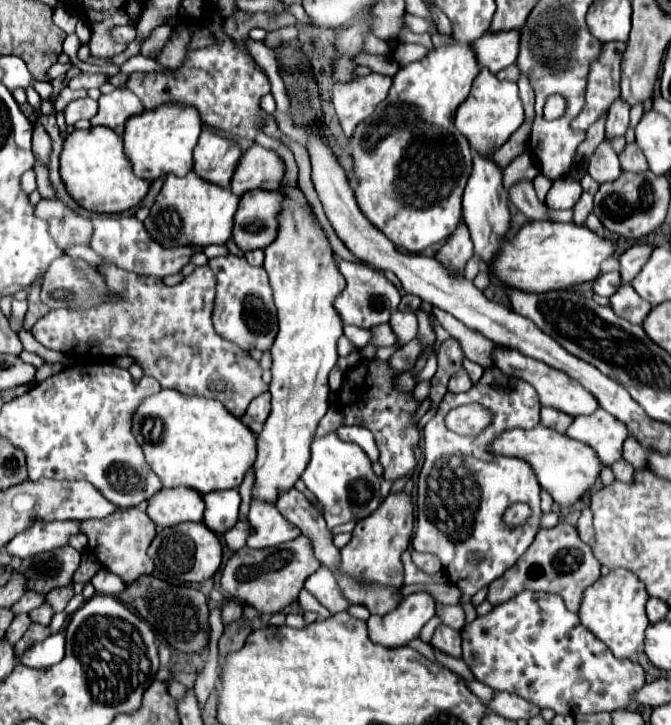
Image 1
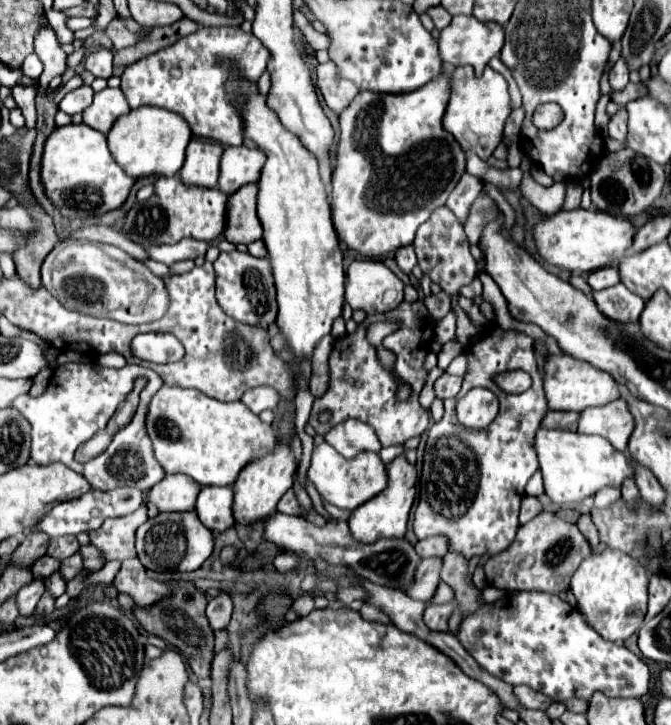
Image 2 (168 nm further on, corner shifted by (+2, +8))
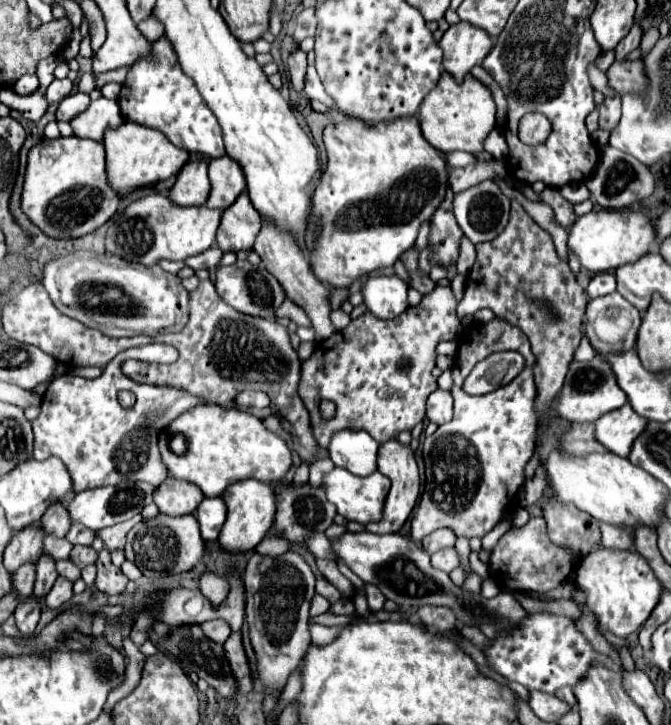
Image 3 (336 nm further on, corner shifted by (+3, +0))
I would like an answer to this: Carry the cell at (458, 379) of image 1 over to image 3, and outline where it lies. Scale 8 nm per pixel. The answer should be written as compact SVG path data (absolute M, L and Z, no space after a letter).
M436 389L426 403L426 417L430 423L444 425L452 419L452 395L450 391Z

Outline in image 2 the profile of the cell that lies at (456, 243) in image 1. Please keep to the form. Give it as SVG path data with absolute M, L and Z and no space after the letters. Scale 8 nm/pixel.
M465 173L463 177L461 177L461 181L457 183L457 187L455 187L455 191L451 193L451 197L447 199L447 209L451 209L453 213L455 213L455 217L459 219L459 223L461 225L465 225L467 223L467 217L469 217L469 209L471 209L471 205L473 205L473 201L475 201L475 197L479 195L479 191L483 189L483 183L481 183L481 179L479 177L475 177L475 175L469 175L469 173Z

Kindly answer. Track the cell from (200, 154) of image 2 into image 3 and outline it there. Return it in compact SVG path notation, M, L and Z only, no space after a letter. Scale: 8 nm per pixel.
M192 157L190 163L186 163L176 179L176 183L172 185L168 197L170 201L174 201L174 205L202 205L206 203L208 199L208 193L210 193L210 179L208 179L208 163L204 159L198 159L198 157Z

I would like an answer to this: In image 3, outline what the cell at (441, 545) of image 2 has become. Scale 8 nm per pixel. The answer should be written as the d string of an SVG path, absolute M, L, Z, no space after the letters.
M436 529L434 533L430 533L422 539L422 547L428 555L432 555L444 547L452 547L454 543L456 543L456 535L452 529Z

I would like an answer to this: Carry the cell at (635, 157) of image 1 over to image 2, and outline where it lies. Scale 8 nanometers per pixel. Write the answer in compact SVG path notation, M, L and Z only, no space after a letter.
M621 109L617 115L611 117L611 123L609 123L609 135L617 141L625 141L627 139L627 113L625 109Z

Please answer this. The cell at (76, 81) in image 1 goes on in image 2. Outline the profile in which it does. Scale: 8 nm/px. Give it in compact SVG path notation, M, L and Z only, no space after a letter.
M99 49L99 51L89 53L85 57L83 65L85 65L85 71L93 73L95 77L101 77L101 79L111 77L111 53L107 49Z

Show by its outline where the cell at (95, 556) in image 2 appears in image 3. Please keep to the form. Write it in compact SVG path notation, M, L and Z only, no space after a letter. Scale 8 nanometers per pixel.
M106 549L100 551L96 567L98 567L98 577L96 577L94 585L96 585L98 591L102 591L106 595L118 595L118 593L122 593L126 589L128 577L120 571L120 567L112 565L110 553Z

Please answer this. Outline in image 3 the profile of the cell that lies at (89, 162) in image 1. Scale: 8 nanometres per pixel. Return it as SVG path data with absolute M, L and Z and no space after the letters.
M42 139L28 153L20 205L26 217L52 239L78 239L104 225L118 209L120 197L106 181L104 145L92 139Z

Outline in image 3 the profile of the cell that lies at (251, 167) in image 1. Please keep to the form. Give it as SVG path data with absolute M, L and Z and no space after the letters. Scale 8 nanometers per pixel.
M230 157L210 159L208 163L208 177L210 177L210 195L208 205L212 209L226 209L236 201L240 193L246 191L246 181L240 165Z

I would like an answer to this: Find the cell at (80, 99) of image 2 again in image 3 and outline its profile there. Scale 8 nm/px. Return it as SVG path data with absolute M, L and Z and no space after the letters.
M72 93L66 99L62 99L62 103L56 111L56 119L58 121L70 121L78 113L82 113L88 107L88 103L90 103L90 97L86 93Z

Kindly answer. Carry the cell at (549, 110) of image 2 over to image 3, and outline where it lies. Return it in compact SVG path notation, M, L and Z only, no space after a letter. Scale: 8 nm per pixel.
M526 113L518 125L518 137L526 145L540 145L552 133L550 121L542 113Z

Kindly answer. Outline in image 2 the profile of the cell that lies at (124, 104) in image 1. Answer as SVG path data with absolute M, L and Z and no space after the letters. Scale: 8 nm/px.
M103 89L95 93L91 107L83 113L83 123L87 123L93 129L99 129L101 133L109 133L111 125L117 117L125 115L129 109L127 99L123 97L121 89Z

